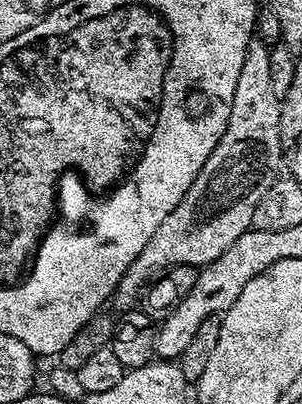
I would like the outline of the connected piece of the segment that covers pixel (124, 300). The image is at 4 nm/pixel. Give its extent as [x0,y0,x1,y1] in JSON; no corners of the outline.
[112,41,283,309]

